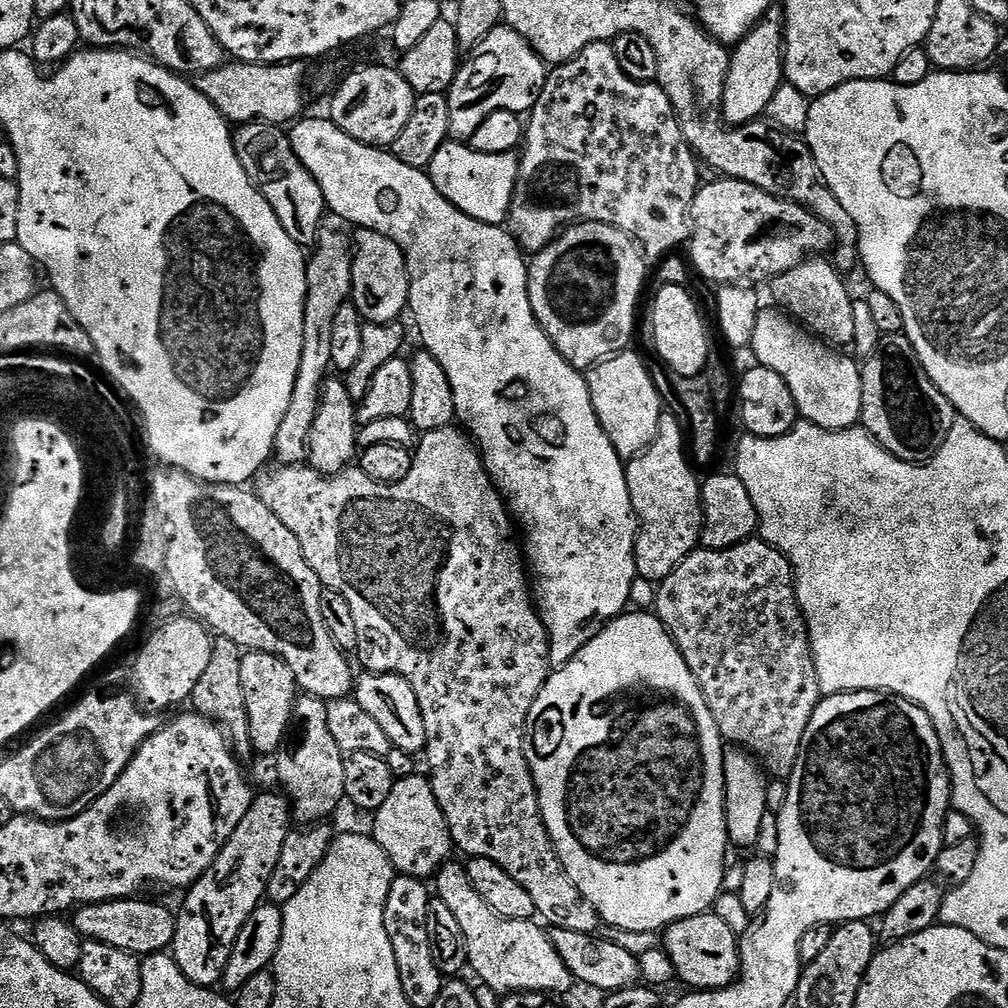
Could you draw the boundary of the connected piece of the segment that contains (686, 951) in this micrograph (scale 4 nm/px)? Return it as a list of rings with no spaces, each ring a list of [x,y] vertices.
[[[709,910],[700,916],[691,916],[685,920],[679,920],[663,929],[662,949],[673,963],[679,983],[689,984],[692,990],[713,992],[715,988],[725,988],[735,982],[740,975],[740,946],[741,941],[736,940],[736,932],[720,916],[715,916],[715,911]]]

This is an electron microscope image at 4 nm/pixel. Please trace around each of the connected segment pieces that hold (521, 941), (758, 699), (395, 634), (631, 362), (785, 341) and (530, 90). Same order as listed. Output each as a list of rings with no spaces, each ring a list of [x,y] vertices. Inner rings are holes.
[[[449,862],[443,864],[434,877],[435,899],[446,902],[446,907],[454,913],[458,926],[462,926],[462,934],[466,934],[466,950],[468,951],[468,968],[482,978],[486,986],[490,986],[497,994],[510,992],[550,992],[553,994],[568,994],[574,987],[570,970],[566,970],[566,962],[558,958],[558,950],[554,950],[551,935],[539,923],[532,920],[511,920],[502,918],[486,902],[482,902],[482,894],[474,890],[468,877],[467,867],[463,863]]]
[[[759,538],[743,540],[738,546],[723,548],[720,552],[716,552],[713,548],[697,547],[696,551],[691,552],[667,578],[659,581],[656,588],[654,615],[664,623],[664,628],[671,634],[672,641],[678,646],[682,658],[686,658],[686,666],[690,666],[706,698],[706,706],[710,706],[710,714],[714,714],[714,722],[725,741],[729,745],[743,748],[745,752],[751,752],[769,777],[787,781],[798,762],[806,726],[810,726],[810,718],[822,699],[818,674],[812,657],[812,643],[808,637],[808,624],[804,620],[804,612],[800,609],[800,603],[796,597],[796,581],[788,557]]]
[[[449,426],[423,433],[414,448],[410,474],[406,474],[406,478],[402,478],[402,482],[397,484],[374,482],[374,478],[367,476],[359,466],[348,468],[336,476],[323,476],[307,466],[280,466],[275,469],[277,472],[272,472],[269,476],[261,475],[260,485],[255,485],[254,491],[262,503],[270,506],[274,514],[278,514],[282,526],[286,526],[286,530],[290,530],[290,534],[298,538],[302,546],[302,554],[318,574],[321,585],[342,594],[342,598],[350,602],[350,614],[354,614],[356,627],[354,656],[360,659],[364,670],[393,672],[406,678],[406,682],[410,682],[418,698],[418,706],[422,710],[422,722],[426,722],[426,742],[428,743],[426,757],[428,756],[429,768],[427,771],[430,773],[434,798],[438,798],[438,806],[442,806],[442,814],[448,823],[453,845],[459,851],[461,848],[466,854],[465,857],[477,856],[490,858],[490,862],[498,862],[498,866],[502,866],[502,870],[506,870],[506,874],[510,874],[510,878],[514,878],[514,882],[518,882],[518,886],[523,886],[526,894],[530,894],[530,899],[534,901],[536,907],[536,916],[545,925],[562,930],[595,933],[599,929],[596,927],[601,927],[602,924],[600,915],[582,894],[582,890],[578,890],[578,886],[570,882],[570,874],[566,874],[558,858],[556,847],[540,813],[540,796],[536,792],[536,783],[528,765],[526,751],[528,715],[550,675],[548,629],[544,627],[544,621],[540,618],[533,593],[530,591],[530,576],[526,571],[526,560],[518,543],[517,533],[516,536],[512,533],[514,520],[510,515],[510,509],[500,489],[492,483],[491,476],[485,470],[484,457],[480,455],[479,448],[459,427],[457,428]]]
[[[625,350],[587,369],[586,379],[596,417],[610,438],[620,459],[627,462],[641,456],[656,441],[660,429],[660,392],[646,365],[633,350]]]
[[[761,310],[754,326],[750,352],[756,355],[755,363],[782,374],[782,382],[794,394],[797,413],[807,423],[829,430],[857,427],[862,410],[861,365],[851,355],[839,356],[833,345],[812,335],[793,317],[780,310],[771,311]]]
[[[507,26],[486,34],[486,38],[482,38],[470,56],[461,63],[446,93],[450,102],[448,135],[456,142],[471,141],[474,130],[478,130],[478,126],[482,126],[490,114],[498,114],[498,110],[517,114],[531,113],[549,74],[544,60],[528,45],[526,38]]]

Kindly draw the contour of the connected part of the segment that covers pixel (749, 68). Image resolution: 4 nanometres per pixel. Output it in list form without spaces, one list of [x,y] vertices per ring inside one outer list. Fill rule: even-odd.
[[[773,6],[735,45],[728,62],[724,87],[724,123],[729,126],[759,121],[770,106],[770,98],[785,83],[784,79],[784,10]]]

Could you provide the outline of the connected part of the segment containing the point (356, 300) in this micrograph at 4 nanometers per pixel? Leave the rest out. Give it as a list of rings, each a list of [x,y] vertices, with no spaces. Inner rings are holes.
[[[360,228],[354,236],[354,251],[352,253],[352,294],[350,303],[360,311],[361,316],[370,324],[390,324],[401,319],[400,315],[405,315],[408,308],[408,267],[406,266],[406,258],[402,254],[402,250],[390,238],[386,238],[386,234],[378,234],[369,228]]]

